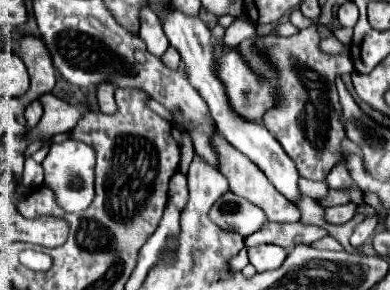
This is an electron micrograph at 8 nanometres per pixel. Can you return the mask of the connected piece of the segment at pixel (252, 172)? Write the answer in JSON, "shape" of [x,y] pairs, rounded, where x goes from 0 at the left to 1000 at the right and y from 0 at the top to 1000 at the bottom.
{"shape":[[[551,448],[551,462],[541,462],[541,490],[551,490],[551,524],[562,531],[562,586],[582,607],[587,621],[587,655],[618,683],[633,683],[638,697],[649,697],[654,710],[664,710],[685,752],[695,766],[762,766],[767,759],[767,724],[762,710],[746,710],[746,697],[736,697],[736,683],[726,683],[700,634],[685,621],[685,607],[613,517],[603,517],[572,469],[562,469],[562,455]]]}

